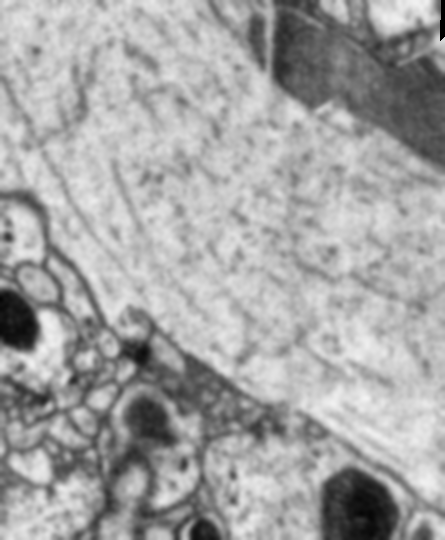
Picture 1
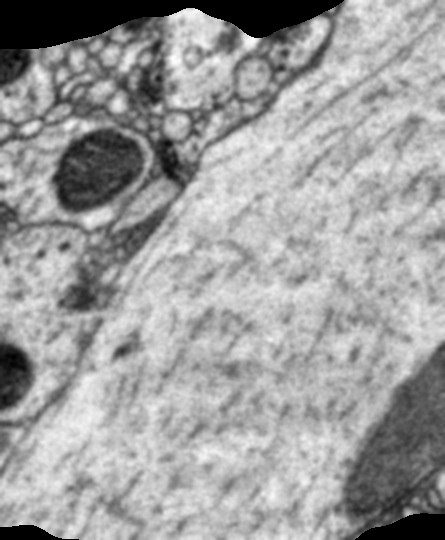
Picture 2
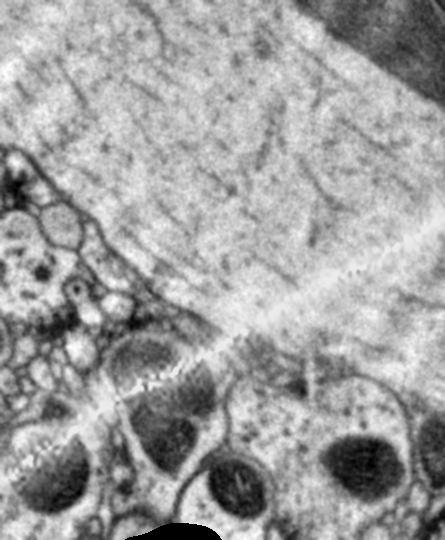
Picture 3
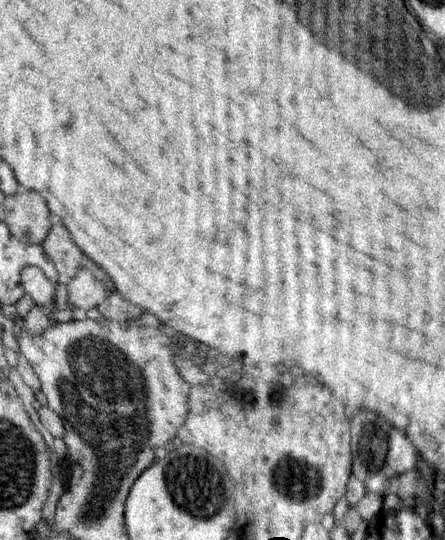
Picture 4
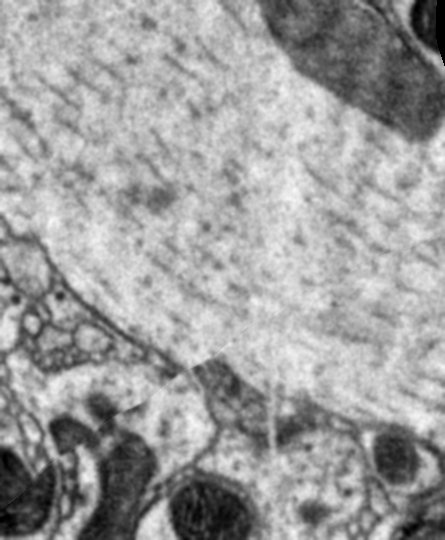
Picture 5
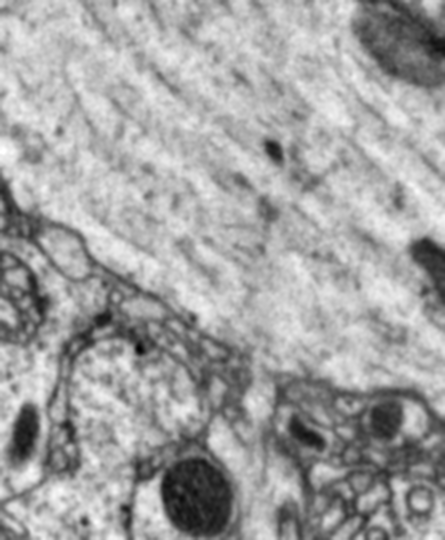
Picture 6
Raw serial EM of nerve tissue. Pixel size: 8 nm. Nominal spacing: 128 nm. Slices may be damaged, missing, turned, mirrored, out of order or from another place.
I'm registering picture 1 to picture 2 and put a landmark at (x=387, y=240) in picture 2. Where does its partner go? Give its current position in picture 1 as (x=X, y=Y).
(x=212, y=154)

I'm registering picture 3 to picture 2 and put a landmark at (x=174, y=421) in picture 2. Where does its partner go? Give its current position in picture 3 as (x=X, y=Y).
(x=423, y=287)

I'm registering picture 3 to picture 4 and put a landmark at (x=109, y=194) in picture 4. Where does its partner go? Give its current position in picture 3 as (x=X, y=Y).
(x=134, y=201)

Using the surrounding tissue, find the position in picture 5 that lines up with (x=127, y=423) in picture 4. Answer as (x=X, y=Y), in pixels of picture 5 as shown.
(x=142, y=456)

